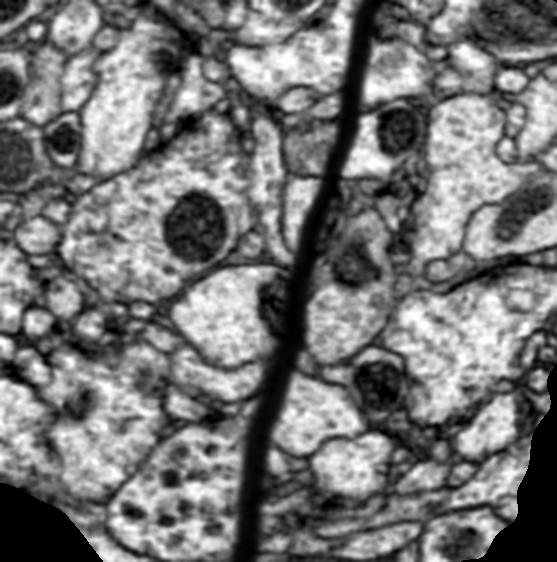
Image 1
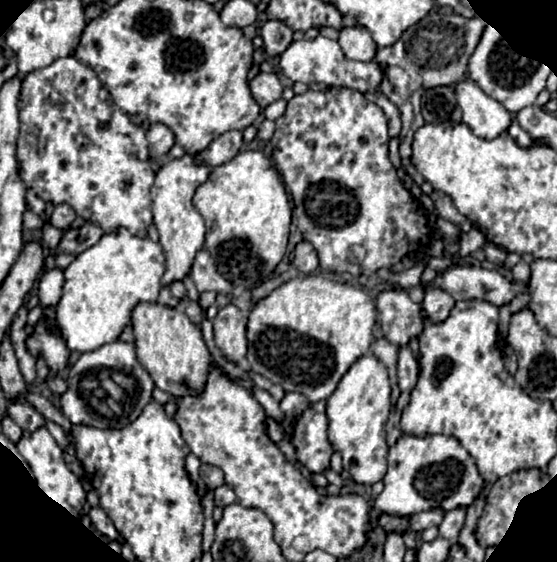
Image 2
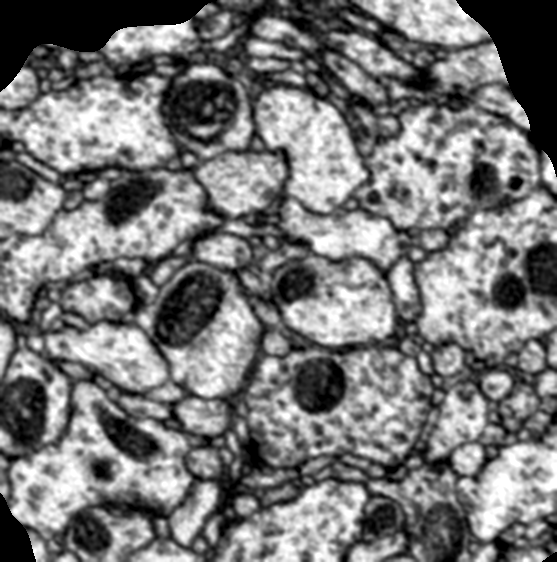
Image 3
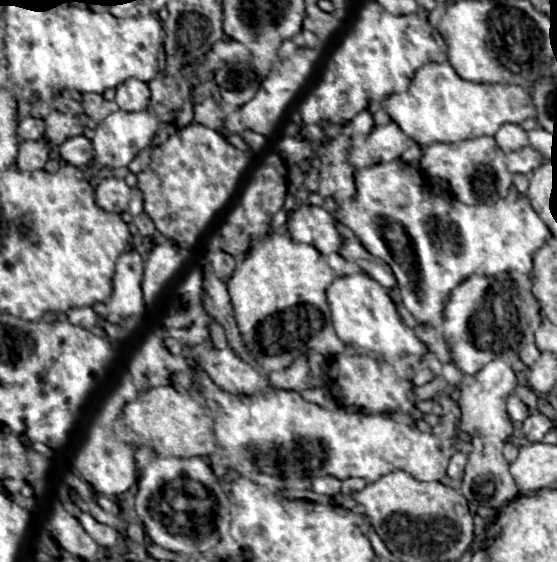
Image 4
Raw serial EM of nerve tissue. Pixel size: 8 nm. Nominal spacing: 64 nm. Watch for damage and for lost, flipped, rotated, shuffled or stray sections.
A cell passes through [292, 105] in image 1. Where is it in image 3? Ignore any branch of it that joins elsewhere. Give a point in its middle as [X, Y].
[204, 462]

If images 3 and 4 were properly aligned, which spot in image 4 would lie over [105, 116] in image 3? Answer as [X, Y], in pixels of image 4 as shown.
[282, 545]

